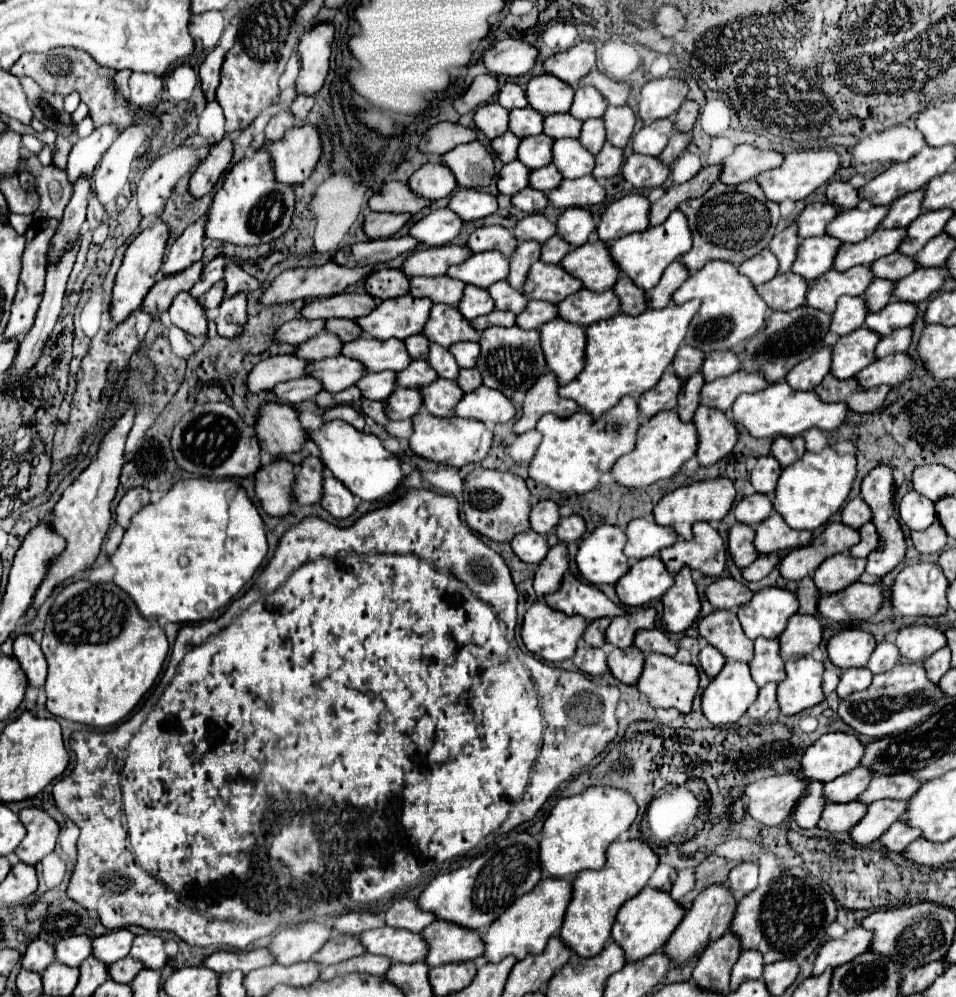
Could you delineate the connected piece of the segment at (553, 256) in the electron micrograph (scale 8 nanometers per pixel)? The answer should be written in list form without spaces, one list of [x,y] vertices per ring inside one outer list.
[[[553,236],[549,242],[543,244],[541,260],[549,264],[559,264],[569,252],[571,252],[571,246],[565,240],[561,240],[559,236]]]

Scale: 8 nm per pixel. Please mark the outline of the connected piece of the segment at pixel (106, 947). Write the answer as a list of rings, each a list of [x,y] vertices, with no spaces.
[[[127,928],[107,932],[93,940],[93,954],[105,964],[115,964],[117,960],[129,956],[129,948],[133,946],[135,934]]]

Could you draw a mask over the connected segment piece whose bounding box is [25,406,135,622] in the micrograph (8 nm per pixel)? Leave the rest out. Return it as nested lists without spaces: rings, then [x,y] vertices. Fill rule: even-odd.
[[[127,406],[125,416],[115,424],[115,428],[111,428],[105,438],[103,444],[97,452],[97,458],[89,464],[87,470],[83,470],[83,474],[63,492],[61,500],[55,504],[51,518],[49,518],[49,526],[55,534],[59,534],[65,540],[65,550],[55,556],[53,560],[49,560],[47,564],[47,572],[43,582],[39,584],[33,602],[29,606],[29,610],[25,612],[25,620],[31,622],[37,616],[37,610],[41,608],[41,604],[51,596],[51,592],[55,590],[57,584],[65,582],[67,578],[73,578],[85,570],[89,570],[101,550],[101,542],[109,530],[109,522],[111,522],[111,500],[115,498],[115,490],[119,486],[119,472],[121,472],[121,464],[123,464],[123,448],[125,448],[125,440],[127,434],[133,426],[133,406]]]

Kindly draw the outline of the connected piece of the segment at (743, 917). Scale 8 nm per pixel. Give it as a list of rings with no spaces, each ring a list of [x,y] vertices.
[[[805,868],[785,870],[779,878],[747,894],[739,906],[743,906],[743,910],[737,908],[731,930],[739,936],[743,948],[759,950],[767,964],[785,958],[801,964],[829,940],[827,926],[837,920],[837,904],[829,884],[815,878]]]

